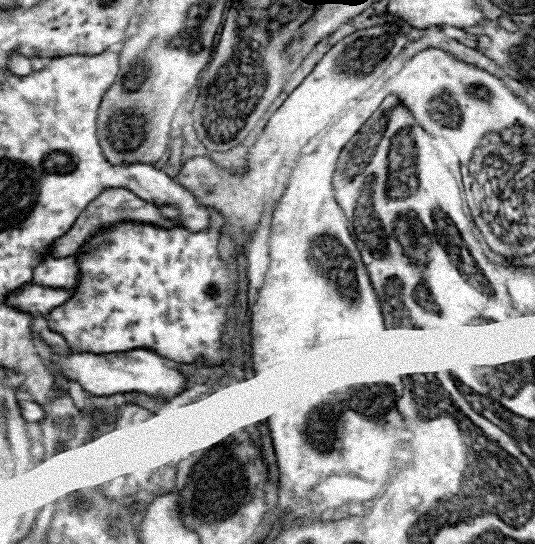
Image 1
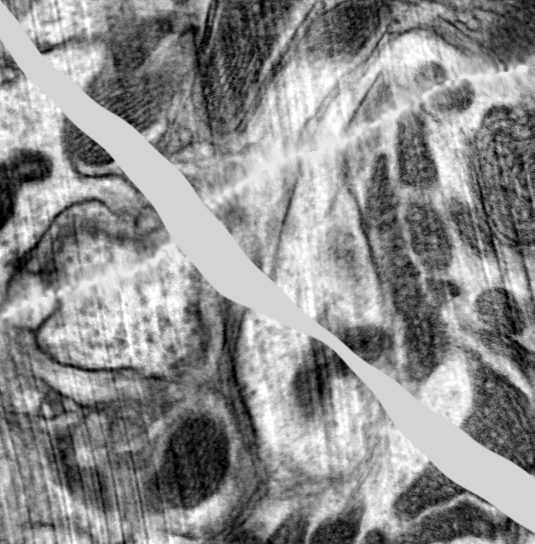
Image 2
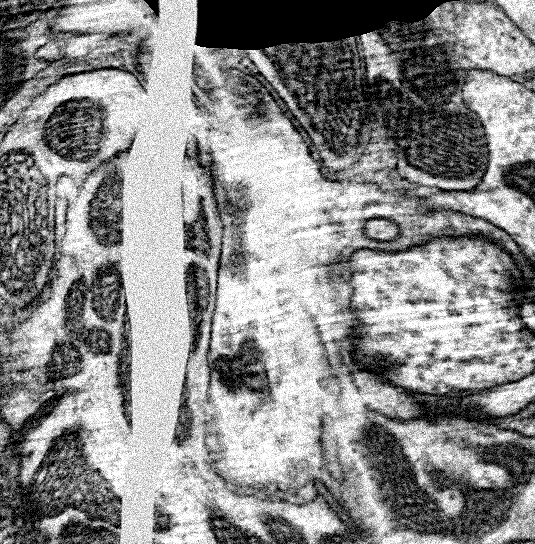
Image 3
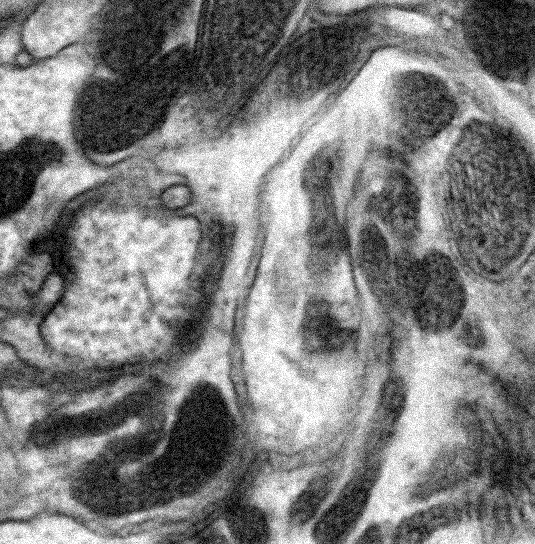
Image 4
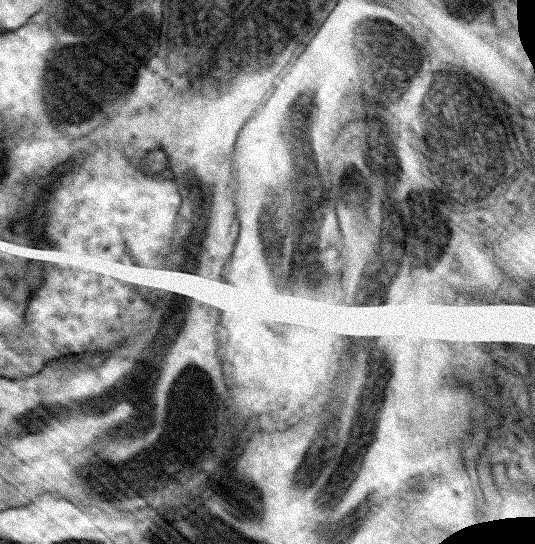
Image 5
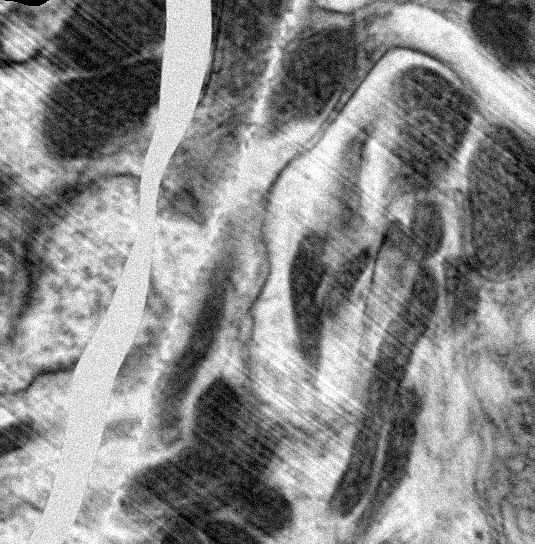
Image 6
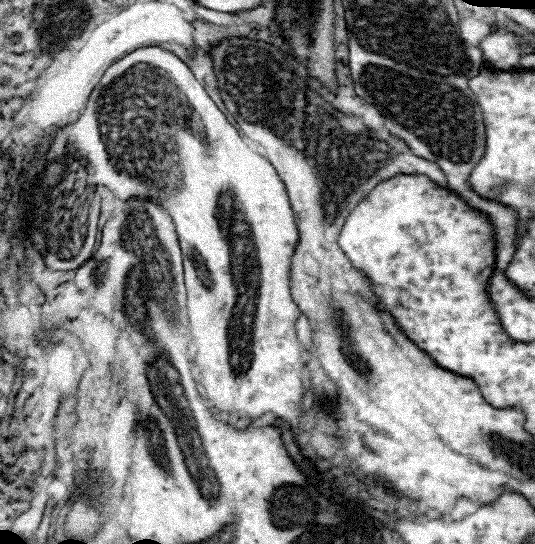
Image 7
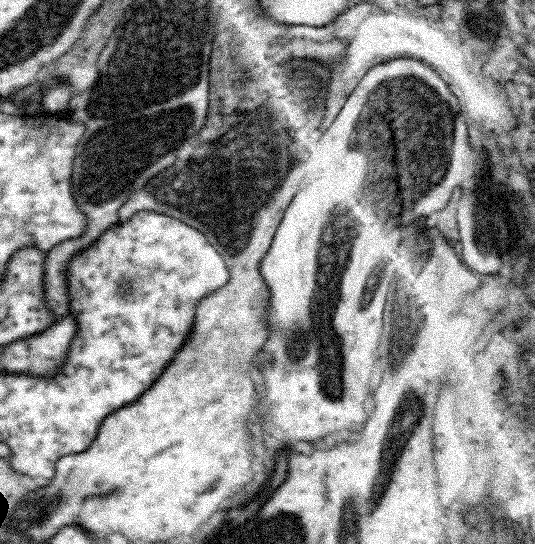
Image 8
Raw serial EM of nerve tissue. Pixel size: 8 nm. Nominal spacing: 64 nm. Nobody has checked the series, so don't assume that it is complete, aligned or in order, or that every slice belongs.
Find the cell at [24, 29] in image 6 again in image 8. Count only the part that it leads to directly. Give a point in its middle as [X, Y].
[55, 101]

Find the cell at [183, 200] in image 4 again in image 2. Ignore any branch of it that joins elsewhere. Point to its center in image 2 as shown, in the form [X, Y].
[145, 224]

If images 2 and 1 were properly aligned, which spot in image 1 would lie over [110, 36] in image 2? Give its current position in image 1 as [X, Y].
[118, 47]

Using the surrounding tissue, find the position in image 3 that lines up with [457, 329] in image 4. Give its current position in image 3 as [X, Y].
[75, 358]

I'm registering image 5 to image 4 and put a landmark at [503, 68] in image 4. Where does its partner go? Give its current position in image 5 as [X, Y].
[469, 13]

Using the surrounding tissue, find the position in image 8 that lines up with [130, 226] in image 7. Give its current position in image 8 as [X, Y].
[427, 237]

